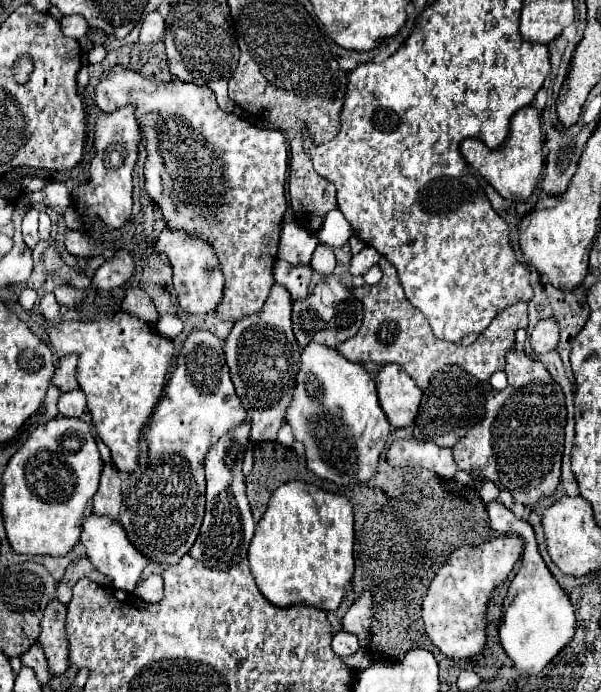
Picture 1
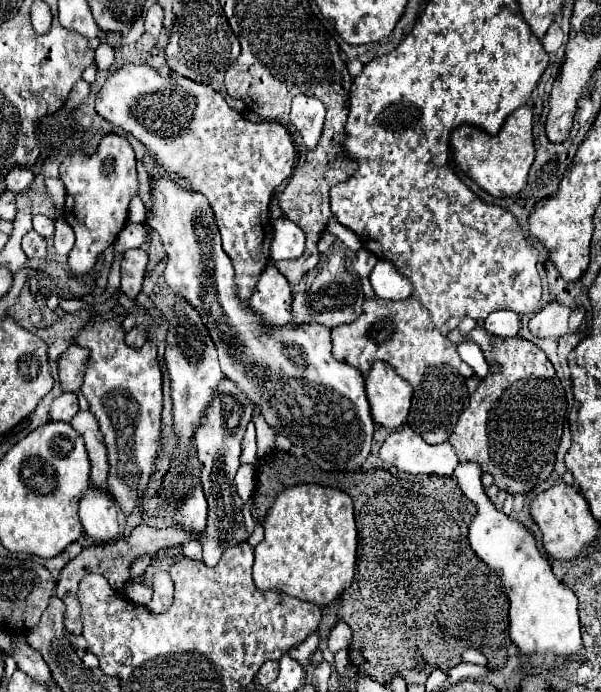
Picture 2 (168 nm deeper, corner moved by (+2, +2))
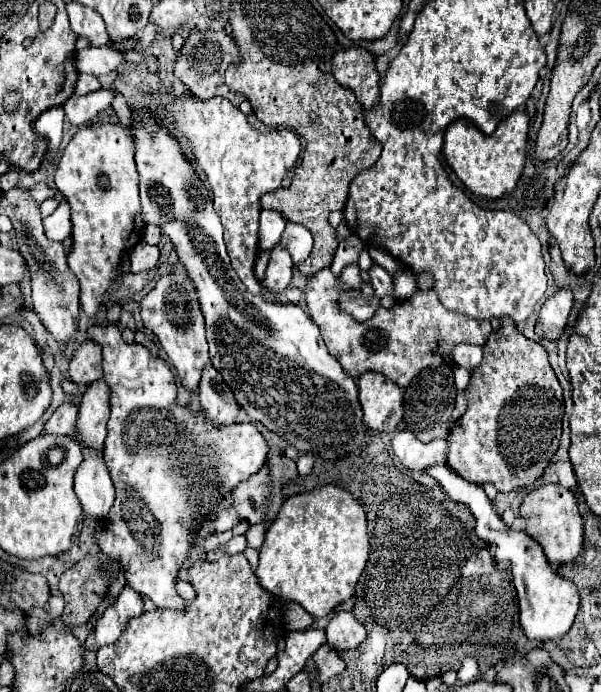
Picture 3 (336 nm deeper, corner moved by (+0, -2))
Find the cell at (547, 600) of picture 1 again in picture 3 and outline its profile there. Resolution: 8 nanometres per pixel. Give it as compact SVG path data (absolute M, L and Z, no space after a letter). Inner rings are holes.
M447 465L427 467L425 473L429 473L447 491L447 495L451 499L455 499L457 503L463 503L471 509L471 513L477 519L475 531L485 543L491 543L495 547L495 559L511 561L513 583L515 583L517 599L519 599L519 607L521 607L521 627L523 627L525 635L529 639L551 641L551 639L557 639L557 637L563 637L565 633L569 633L569 629L575 621L577 609L579 609L579 593L577 593L577 587L573 585L573 581L563 579L561 575L557 575L551 569L541 545L535 543L529 535L525 535L525 531L511 531L501 521L501 517L495 513L495 509L493 509L491 501L487 499L481 485L467 483Z

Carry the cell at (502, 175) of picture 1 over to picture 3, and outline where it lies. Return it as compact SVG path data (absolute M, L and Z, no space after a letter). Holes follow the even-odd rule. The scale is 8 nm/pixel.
M513 111L513 115L505 117L491 135L479 131L469 119L457 119L445 131L443 155L455 175L471 193L475 193L477 197L497 199L511 193L521 177L525 165L527 131L529 117L523 111Z

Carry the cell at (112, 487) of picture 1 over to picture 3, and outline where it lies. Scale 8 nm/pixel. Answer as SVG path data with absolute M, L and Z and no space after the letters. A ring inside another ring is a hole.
M97 379L89 385L81 397L77 433L89 447L103 447L107 437L107 419L109 419L109 385L105 379Z

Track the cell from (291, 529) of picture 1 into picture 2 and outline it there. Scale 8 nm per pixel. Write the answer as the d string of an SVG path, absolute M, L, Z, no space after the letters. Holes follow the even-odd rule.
M293 485L283 489L265 521L265 537L255 547L253 581L259 591L279 591L301 601L327 605L349 589L355 573L357 527L353 500L335 487Z

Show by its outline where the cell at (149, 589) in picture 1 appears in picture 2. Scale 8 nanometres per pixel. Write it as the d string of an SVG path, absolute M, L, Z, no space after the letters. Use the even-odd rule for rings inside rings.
M155 571L153 573L153 599L147 605L153 613L163 613L173 603L173 581L169 573Z

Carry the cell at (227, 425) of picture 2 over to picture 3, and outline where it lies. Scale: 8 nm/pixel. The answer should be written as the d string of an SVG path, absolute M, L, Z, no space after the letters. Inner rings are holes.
M205 365L205 371L201 375L199 399L207 419L215 421L217 427L237 423L237 415L241 407L237 405L233 391L221 379L219 371L213 369L211 365Z

